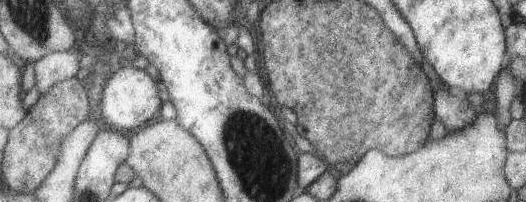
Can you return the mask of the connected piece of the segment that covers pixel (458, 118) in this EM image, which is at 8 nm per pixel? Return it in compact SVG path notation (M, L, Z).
M433 86L433 111L448 133L460 131L462 127L472 125L476 119L474 109L462 94L442 87L434 89Z

